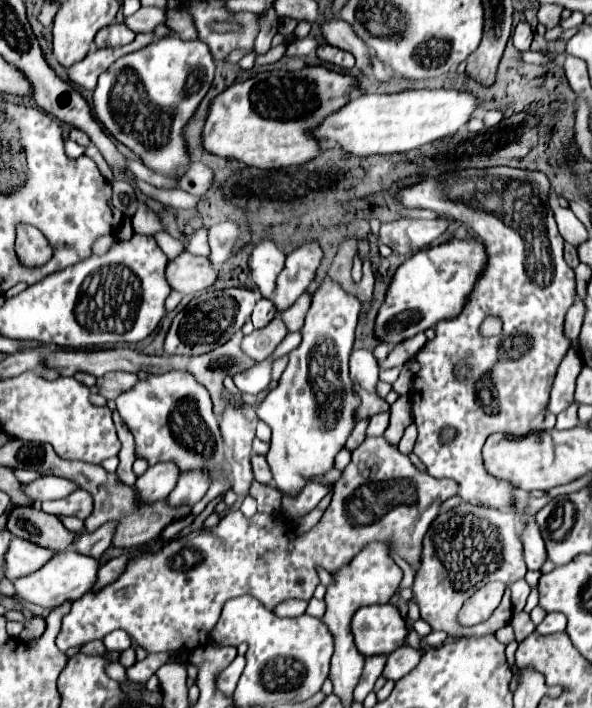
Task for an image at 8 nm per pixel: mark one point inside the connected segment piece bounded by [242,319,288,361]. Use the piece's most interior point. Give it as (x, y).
(261, 343)

